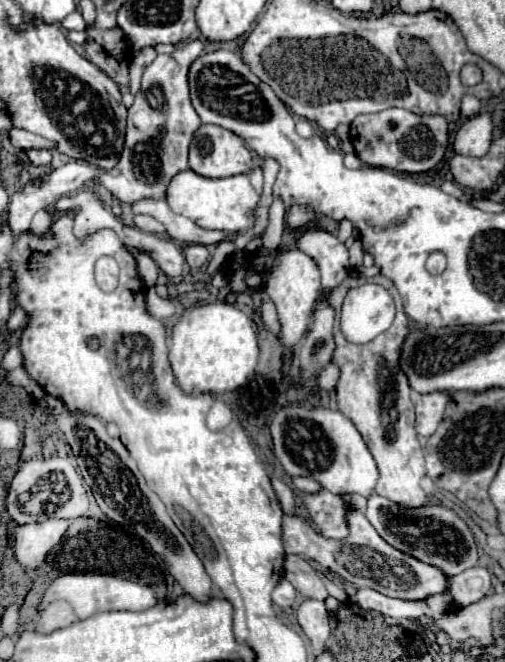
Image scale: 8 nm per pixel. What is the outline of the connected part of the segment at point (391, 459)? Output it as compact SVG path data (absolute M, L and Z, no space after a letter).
M375 275L371 279L347 277L341 283L341 289L337 289L337 293L333 293L333 297L329 297L329 301L333 301L333 307L339 313L341 303L343 303L343 293L347 293L349 289L359 287L367 281L383 285L391 293L391 297L395 299L395 305L397 305L397 315L395 315L395 323L385 333L377 335L373 341L369 341L365 345L349 343L343 337L339 325L335 325L337 353L333 355L333 361L341 367L341 377L337 381L337 403L339 403L339 411L355 423L355 427L363 435L369 451L373 453L373 457L377 461L381 477L377 481L375 493L391 499L399 507L417 509L417 507L429 505L431 501L429 501L429 495L421 487L421 479L425 477L425 455L423 455L421 443L415 433L415 411L413 411L413 403L409 399L411 389L409 389L409 383L405 381L405 375L401 373L401 369L397 369L397 353L401 349L401 341L405 339L405 333L409 331L407 329L409 319L403 311L399 291L395 289L393 281L389 281L387 277L381 277L381 275Z

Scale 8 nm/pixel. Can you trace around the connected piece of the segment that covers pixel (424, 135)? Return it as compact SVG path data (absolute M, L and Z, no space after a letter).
M385 109L381 113L355 117L351 123L351 141L357 157L369 167L425 173L445 155L449 145L449 123L443 115L415 115L407 109Z

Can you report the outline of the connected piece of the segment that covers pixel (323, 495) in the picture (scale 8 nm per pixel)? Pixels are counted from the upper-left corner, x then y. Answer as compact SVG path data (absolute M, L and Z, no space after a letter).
M321 489L317 493L299 491L299 497L323 537L339 541L349 537L347 513L351 511L351 507L343 499L343 495L335 495L327 489Z

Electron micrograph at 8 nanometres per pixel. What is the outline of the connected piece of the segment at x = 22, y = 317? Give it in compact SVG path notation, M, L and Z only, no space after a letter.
M15 307L15 311L11 313L11 317L9 317L9 321L7 321L7 329L9 329L11 333L15 333L15 331L19 331L25 323L27 323L27 315L23 313L23 309Z

